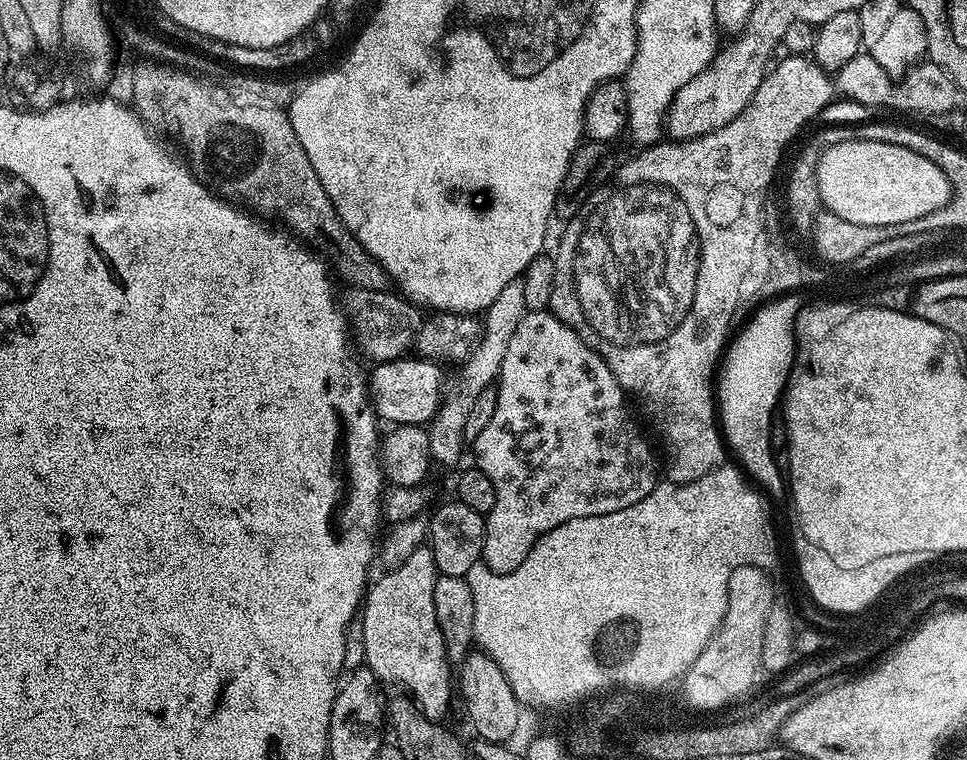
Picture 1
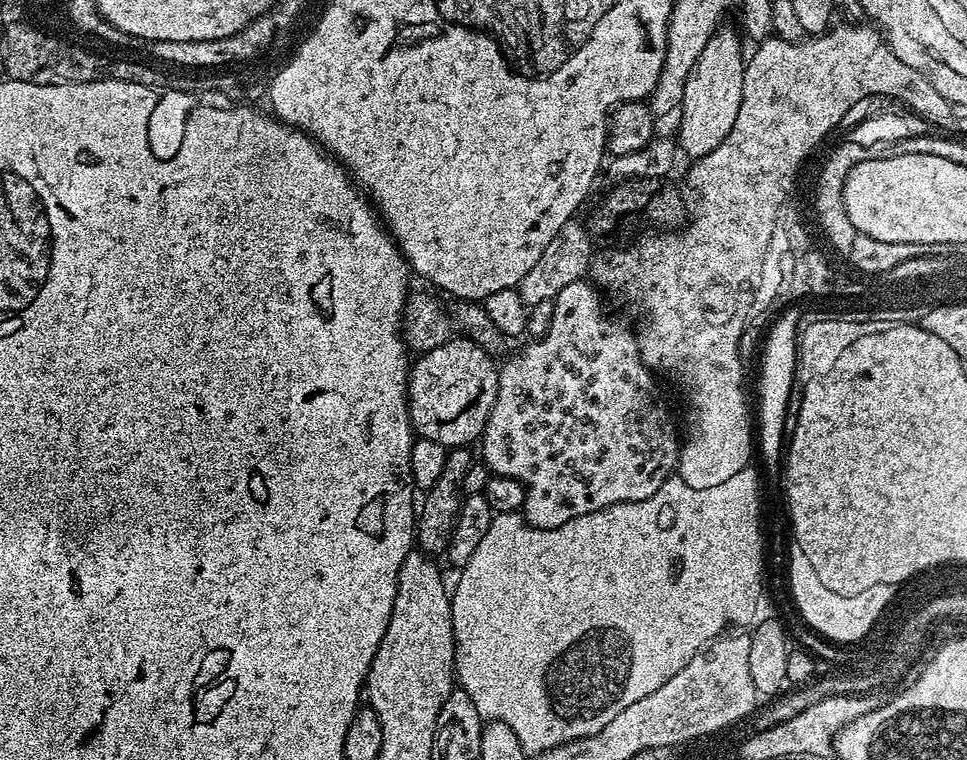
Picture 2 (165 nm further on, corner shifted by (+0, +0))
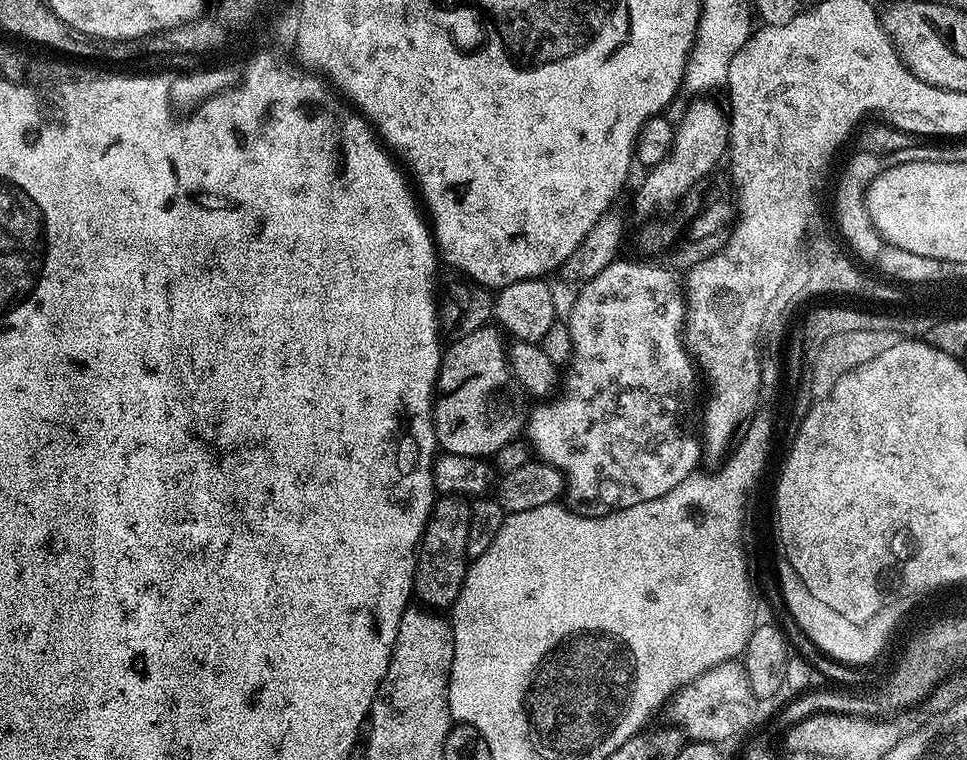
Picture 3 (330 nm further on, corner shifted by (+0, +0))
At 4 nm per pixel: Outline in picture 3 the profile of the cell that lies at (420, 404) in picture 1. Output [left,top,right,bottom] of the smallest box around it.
[434,326,530,458]

